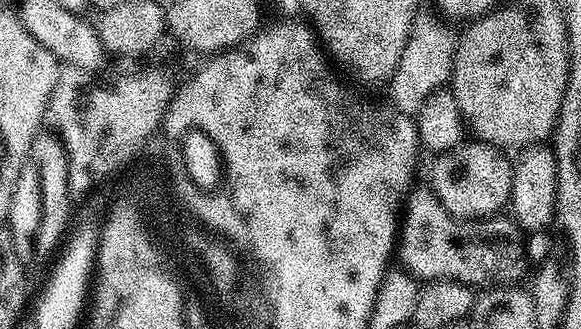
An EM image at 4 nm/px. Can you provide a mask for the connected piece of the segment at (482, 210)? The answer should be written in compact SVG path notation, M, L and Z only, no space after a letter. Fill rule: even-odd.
M470 140L454 150L439 153L433 160L430 182L435 196L449 214L459 220L486 220L497 215L501 206L510 201L510 189L514 179L511 159L506 159L501 149L489 142Z

